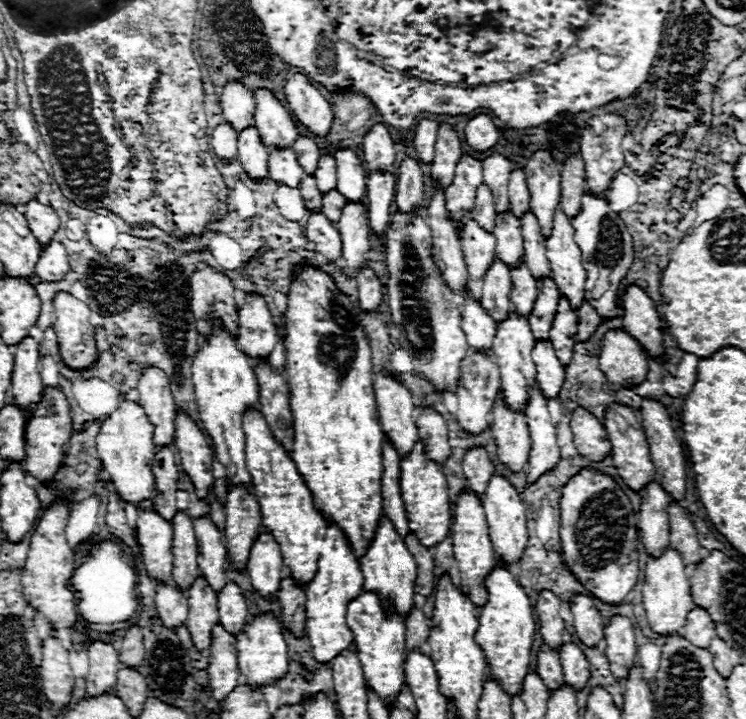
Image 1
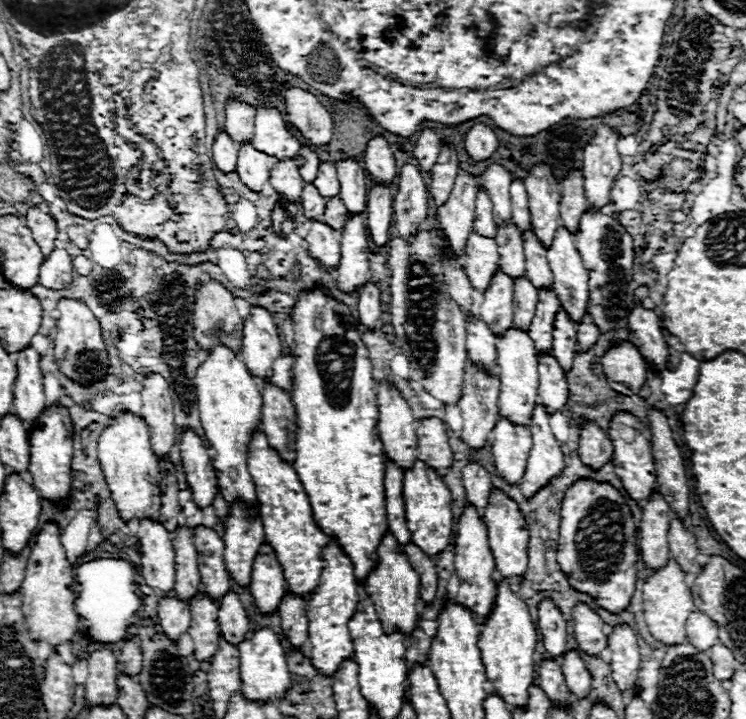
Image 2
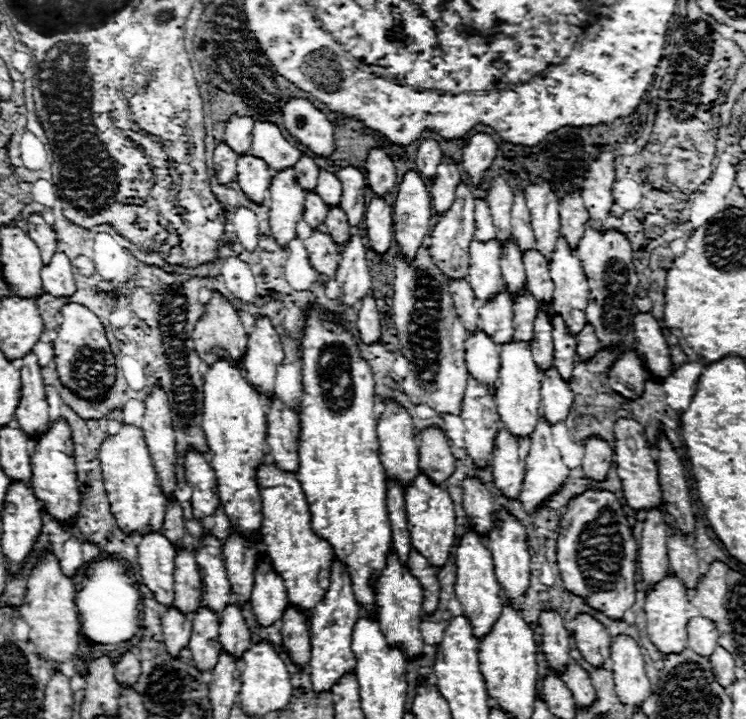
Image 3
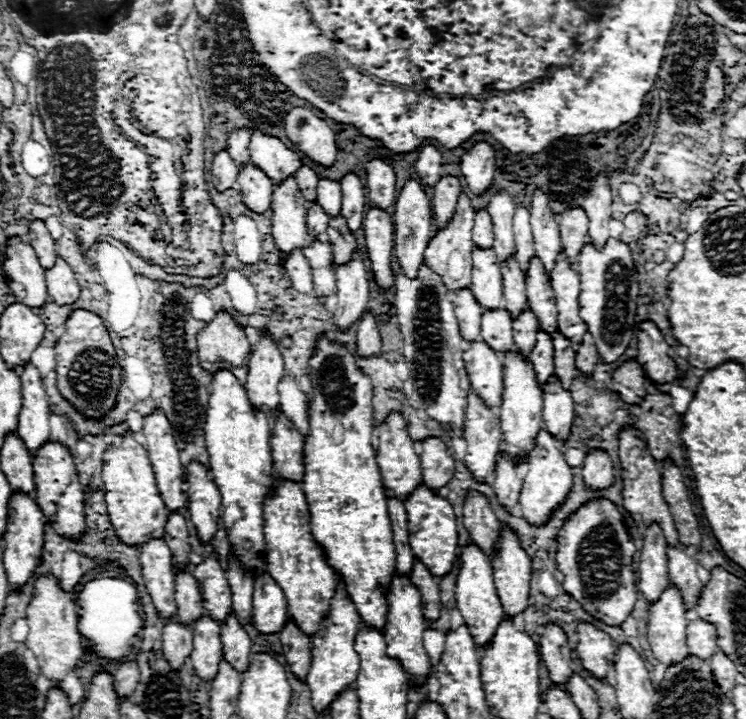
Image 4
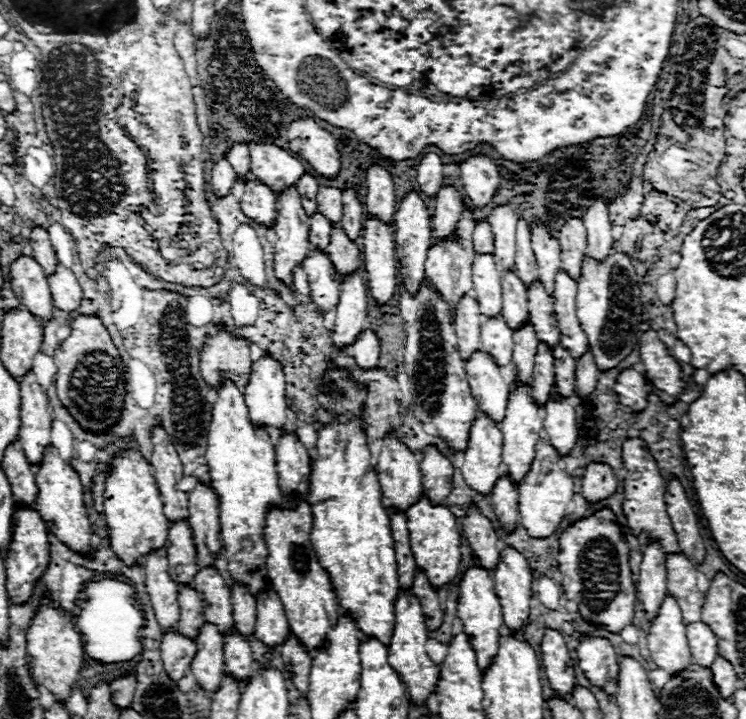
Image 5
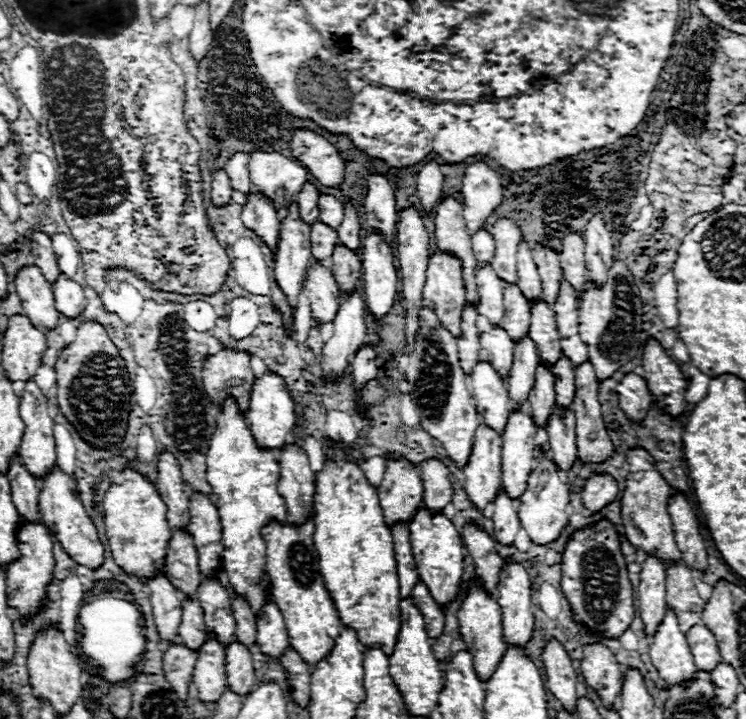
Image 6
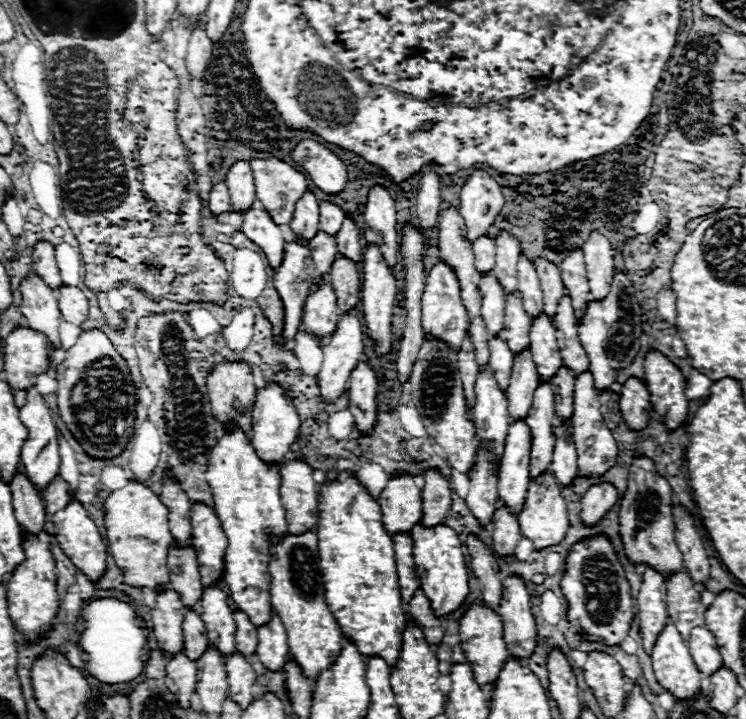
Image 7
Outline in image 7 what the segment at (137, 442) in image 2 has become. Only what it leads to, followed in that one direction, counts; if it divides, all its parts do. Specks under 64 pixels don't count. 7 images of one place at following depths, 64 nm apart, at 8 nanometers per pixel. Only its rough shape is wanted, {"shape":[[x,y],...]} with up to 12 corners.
{"shape":[[128,482],[106,498],[108,550],[124,582],[170,584],[174,538],[160,496]]}

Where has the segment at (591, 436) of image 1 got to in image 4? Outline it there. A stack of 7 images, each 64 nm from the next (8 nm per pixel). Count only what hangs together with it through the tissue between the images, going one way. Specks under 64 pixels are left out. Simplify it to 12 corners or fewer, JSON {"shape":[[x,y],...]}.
{"shape":[[592,450],[582,466],[584,486],[610,488],[616,480],[604,450]]}

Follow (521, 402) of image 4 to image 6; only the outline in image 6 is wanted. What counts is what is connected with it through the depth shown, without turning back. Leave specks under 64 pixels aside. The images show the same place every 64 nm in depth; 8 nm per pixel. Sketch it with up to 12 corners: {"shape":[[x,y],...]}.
{"shape":[[512,410],[502,434],[502,490],[520,500],[534,468],[536,426]]}

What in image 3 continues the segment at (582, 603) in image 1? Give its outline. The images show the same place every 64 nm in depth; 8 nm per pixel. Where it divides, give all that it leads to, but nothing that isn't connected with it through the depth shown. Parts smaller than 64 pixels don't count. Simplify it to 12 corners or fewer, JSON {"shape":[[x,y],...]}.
{"shape":[[576,616],[574,638],[582,658],[604,668],[612,636],[592,616]]}

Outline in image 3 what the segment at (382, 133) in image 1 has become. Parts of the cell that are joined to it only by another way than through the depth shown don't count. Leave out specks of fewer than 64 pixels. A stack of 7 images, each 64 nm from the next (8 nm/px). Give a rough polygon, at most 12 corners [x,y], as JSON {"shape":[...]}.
{"shape":[[374,148],[364,164],[368,188],[378,198],[396,192],[394,162]]}

